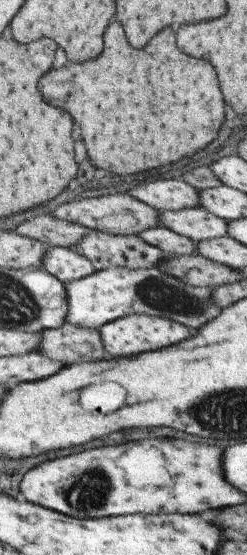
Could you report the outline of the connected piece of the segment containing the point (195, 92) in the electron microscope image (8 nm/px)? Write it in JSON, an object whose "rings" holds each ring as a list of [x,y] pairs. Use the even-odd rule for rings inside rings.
{"rings":[[[113,22],[105,32],[105,50],[97,60],[87,64],[71,64],[61,70],[51,70],[47,76],[39,80],[39,90],[43,100],[51,106],[67,110],[71,118],[75,118],[75,122],[81,126],[81,132],[85,134],[87,154],[93,166],[103,168],[117,176],[127,176],[127,174],[131,176],[141,170],[151,170],[151,166],[153,168],[167,166],[171,162],[181,160],[183,156],[191,156],[203,150],[205,146],[209,146],[217,138],[219,128],[225,120],[223,114],[225,102],[217,82],[215,68],[209,62],[195,60],[179,52],[175,44],[175,32],[171,28],[159,32],[159,36],[151,40],[151,46],[135,50],[129,46],[123,34],[123,26]],[[113,92],[119,94],[121,100],[143,100],[143,102],[113,102]]]}

